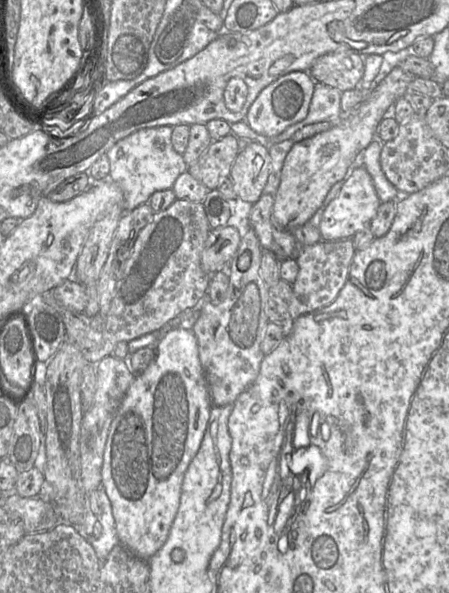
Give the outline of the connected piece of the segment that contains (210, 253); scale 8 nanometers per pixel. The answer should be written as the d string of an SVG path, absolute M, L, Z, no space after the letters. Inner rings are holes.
M235 227L211 229L201 253L201 268L207 274L226 269L236 253L241 237Z

